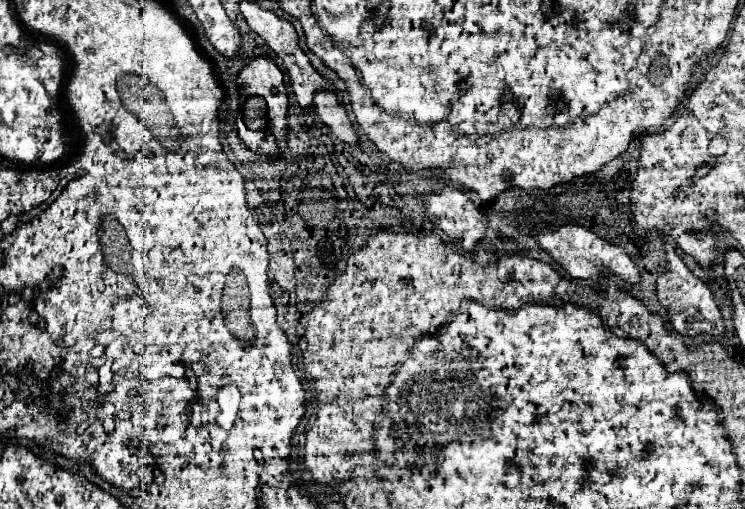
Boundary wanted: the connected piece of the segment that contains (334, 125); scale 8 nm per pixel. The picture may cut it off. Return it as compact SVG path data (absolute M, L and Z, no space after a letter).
M318 92L316 94L316 116L332 130L334 136L338 136L342 142L350 146L360 146L360 136L354 130L354 124L344 110L342 104L338 104L334 92Z

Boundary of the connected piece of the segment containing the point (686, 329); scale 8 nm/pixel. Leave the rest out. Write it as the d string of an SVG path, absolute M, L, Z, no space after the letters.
M666 244L666 258L668 258L668 268L658 278L658 300L668 310L672 326L686 336L698 336L698 334L724 336L726 328L722 324L722 314L706 282L702 282L686 268L686 264L680 260L680 256L674 252L670 244Z

